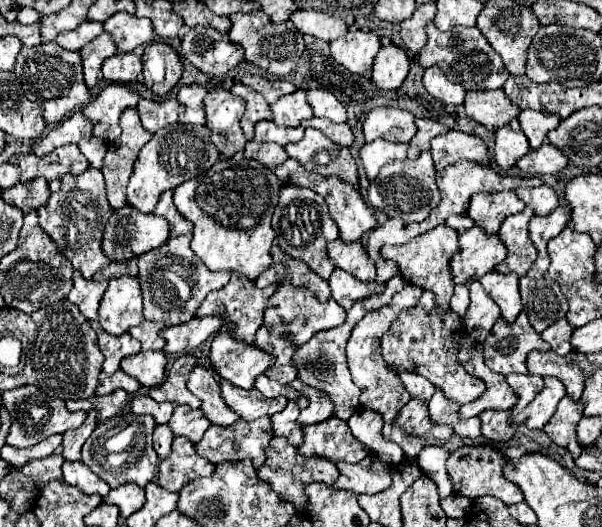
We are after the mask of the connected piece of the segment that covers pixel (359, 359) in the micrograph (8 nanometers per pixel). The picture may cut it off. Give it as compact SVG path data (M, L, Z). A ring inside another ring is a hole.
M405 285L403 291L395 293L391 303L377 309L377 311L369 311L351 331L351 337L349 337L349 343L347 343L347 361L349 361L349 369L351 369L351 375L353 375L353 381L357 383L357 387L361 389L361 397L359 397L359 403L367 409L373 409L377 411L385 425L383 425L383 435L391 441L395 441L405 453L409 453L409 457L417 457L419 451L423 449L423 441L421 439L409 439L409 435L405 435L405 431L395 423L395 417L397 413L401 411L401 407L411 399L407 389L401 385L401 379L389 369L389 365L385 365L383 357L381 357L381 337L389 331L389 325L397 319L397 315L407 309L407 307L413 307L417 305L419 297L421 297L423 289L417 289L415 285Z

